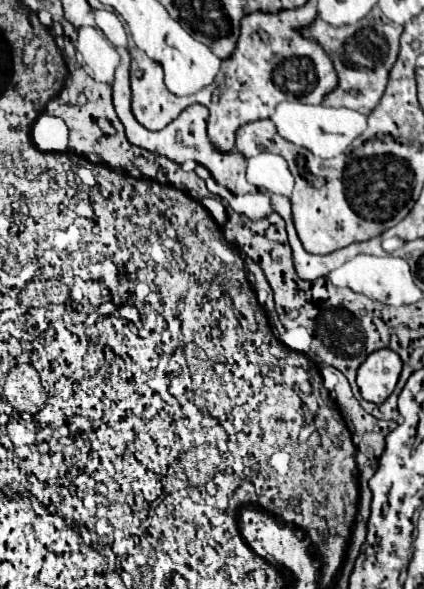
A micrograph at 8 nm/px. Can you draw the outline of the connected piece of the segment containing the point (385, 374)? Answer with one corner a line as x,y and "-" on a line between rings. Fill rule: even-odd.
389,348
369,354
357,372
357,386
361,396
367,402
385,402
399,380
401,366
401,358

